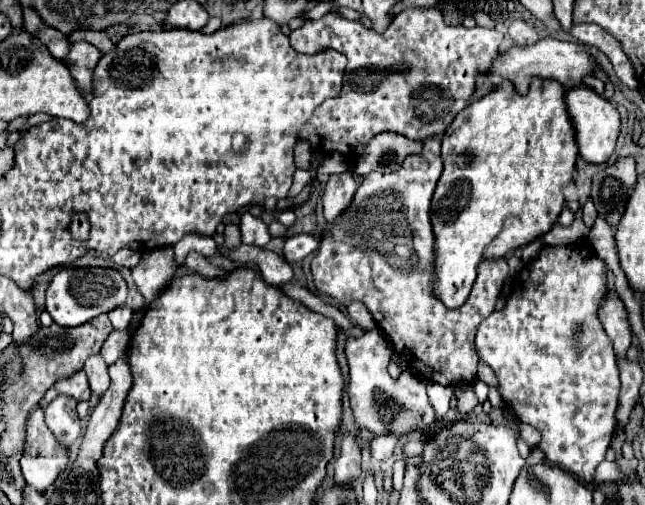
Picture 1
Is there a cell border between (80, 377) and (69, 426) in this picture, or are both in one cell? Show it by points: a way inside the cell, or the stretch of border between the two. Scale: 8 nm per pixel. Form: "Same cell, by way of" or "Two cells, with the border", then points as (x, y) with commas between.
Two cells, with the border (43, 408), (46, 408), (50, 404), (50, 401), (53, 401), (58, 395), (61, 394), (69, 395), (70, 397), (76, 399), (77, 402)

